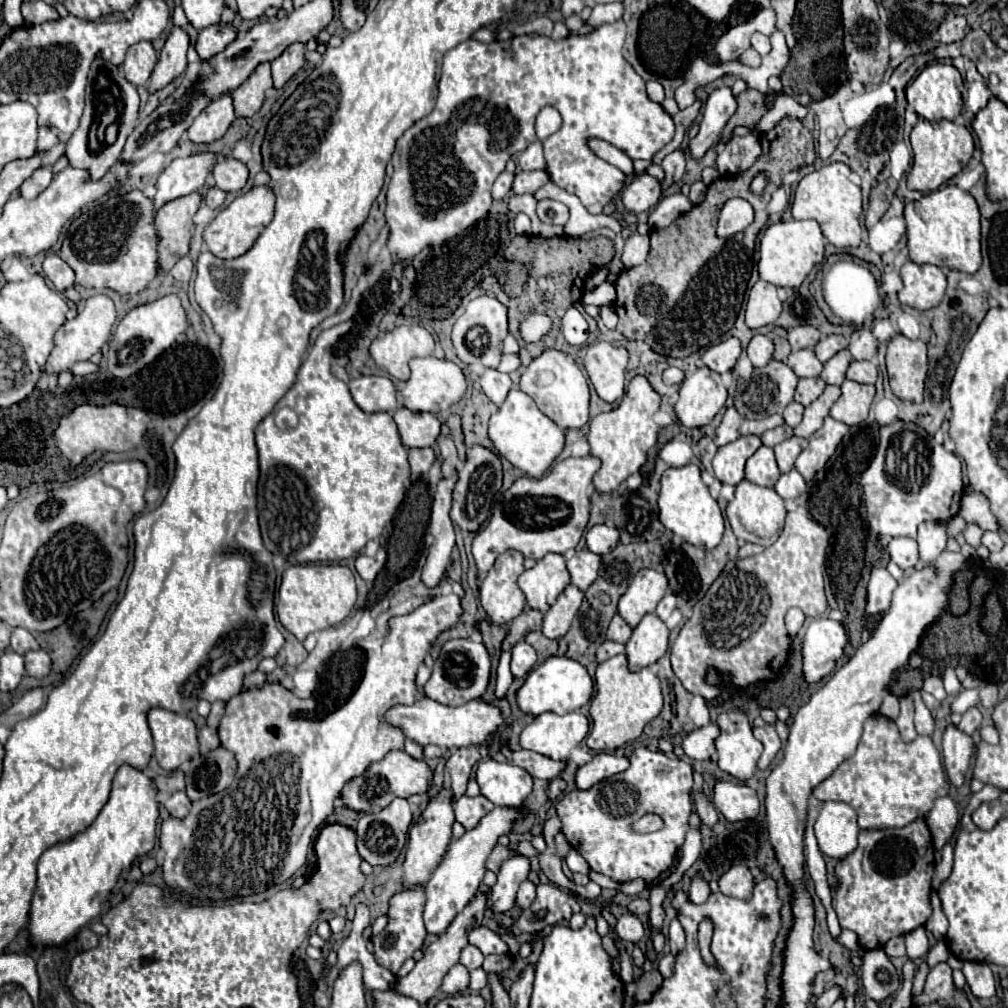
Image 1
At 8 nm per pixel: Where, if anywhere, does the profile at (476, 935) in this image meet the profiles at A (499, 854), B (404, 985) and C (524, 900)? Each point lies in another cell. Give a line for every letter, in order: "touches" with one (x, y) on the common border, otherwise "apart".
A: apart
B: touches (469, 930)
C: apart

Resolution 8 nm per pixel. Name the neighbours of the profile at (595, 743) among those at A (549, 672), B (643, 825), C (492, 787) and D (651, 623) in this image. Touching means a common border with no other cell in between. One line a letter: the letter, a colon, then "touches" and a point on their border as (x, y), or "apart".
A: touches (593, 693)
B: apart
C: apart
D: touches (638, 669)

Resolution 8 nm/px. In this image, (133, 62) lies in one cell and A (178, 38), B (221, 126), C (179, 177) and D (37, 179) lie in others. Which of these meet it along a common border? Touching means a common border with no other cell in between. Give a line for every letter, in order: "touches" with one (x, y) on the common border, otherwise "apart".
A: touches (153, 70)
B: apart
C: apart
D: apart

